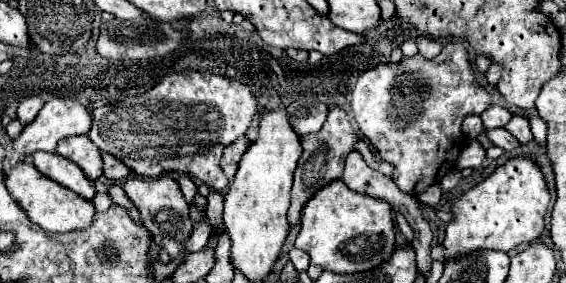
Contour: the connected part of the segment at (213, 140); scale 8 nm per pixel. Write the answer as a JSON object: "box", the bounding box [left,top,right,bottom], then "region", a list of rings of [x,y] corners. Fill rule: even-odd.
{"box":[88,70,256,192],"region":[[[186,70],[166,76],[150,92],[144,92],[118,104],[96,108],[92,112],[94,126],[88,132],[88,136],[98,148],[102,148],[102,152],[108,152],[118,160],[122,160],[138,176],[158,178],[166,172],[188,172],[198,180],[202,180],[212,190],[222,192],[228,186],[228,178],[220,168],[222,152],[226,146],[230,146],[234,140],[246,134],[254,114],[256,114],[256,98],[250,92],[250,88],[244,86],[242,82],[208,72],[204,74]]]}

